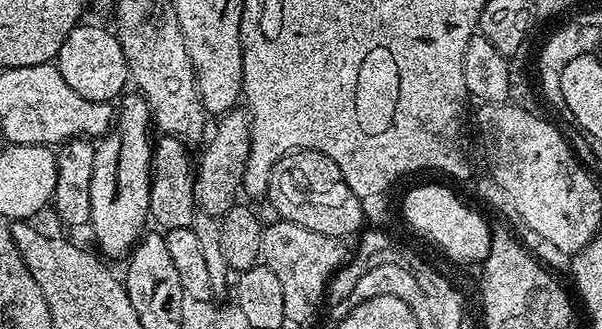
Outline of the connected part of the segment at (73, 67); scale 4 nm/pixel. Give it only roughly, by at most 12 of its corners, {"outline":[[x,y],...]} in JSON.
{"outline":[[76,25],[61,43],[61,79],[111,103],[129,85],[110,28]]}

